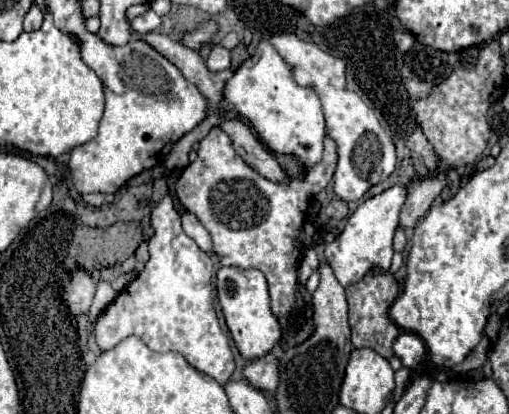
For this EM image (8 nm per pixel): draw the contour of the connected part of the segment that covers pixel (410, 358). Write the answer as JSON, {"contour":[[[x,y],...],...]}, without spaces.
{"contour":[[[401,333],[393,341],[393,353],[411,371],[417,371],[419,367],[423,367],[423,361],[425,361],[425,345],[419,339],[419,335],[415,335],[415,333]]]}

